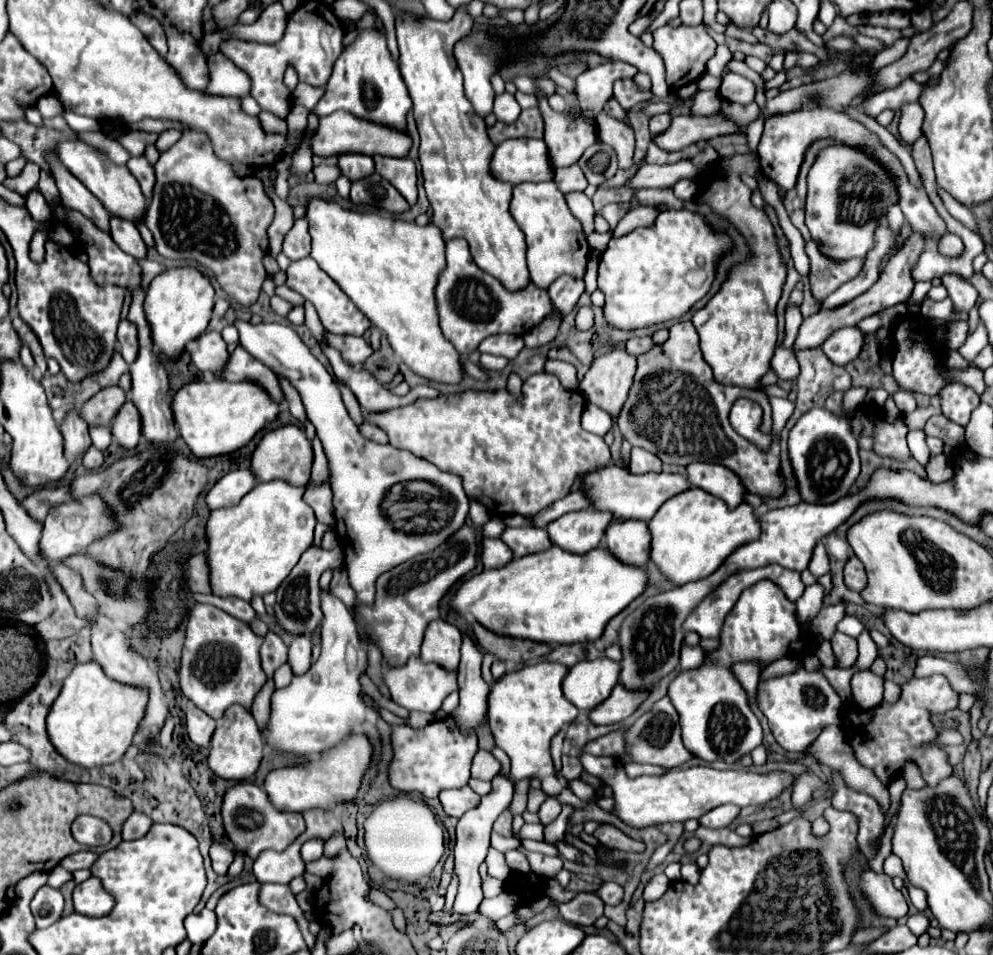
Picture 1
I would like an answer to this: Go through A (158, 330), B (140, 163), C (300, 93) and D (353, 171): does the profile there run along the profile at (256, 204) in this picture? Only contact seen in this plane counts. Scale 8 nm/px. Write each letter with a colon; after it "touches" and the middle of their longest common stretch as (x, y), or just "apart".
A: touches (186, 264)
B: touches (154, 184)
C: apart
D: apart

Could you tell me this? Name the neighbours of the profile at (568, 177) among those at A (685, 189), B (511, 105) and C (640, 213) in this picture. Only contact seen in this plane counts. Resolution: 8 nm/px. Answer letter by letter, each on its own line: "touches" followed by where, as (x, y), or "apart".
A: apart
B: apart
C: apart

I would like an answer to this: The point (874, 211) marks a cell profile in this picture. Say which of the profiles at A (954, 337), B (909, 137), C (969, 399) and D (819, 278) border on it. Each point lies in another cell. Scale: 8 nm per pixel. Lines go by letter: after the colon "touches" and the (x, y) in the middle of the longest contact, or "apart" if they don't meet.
A: apart
B: apart
C: apart
D: touches (832, 257)

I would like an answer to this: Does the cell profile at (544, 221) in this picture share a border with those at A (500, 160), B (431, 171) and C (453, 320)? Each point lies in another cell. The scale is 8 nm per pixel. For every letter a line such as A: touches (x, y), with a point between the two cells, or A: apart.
A: touches (533, 182)
B: touches (522, 233)
C: touches (537, 285)

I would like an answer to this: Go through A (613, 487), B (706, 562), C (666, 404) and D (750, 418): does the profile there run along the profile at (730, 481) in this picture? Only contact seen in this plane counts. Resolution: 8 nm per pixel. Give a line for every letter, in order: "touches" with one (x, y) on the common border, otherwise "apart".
A: touches (686, 478)
B: touches (716, 497)
C: touches (723, 466)
D: apart

